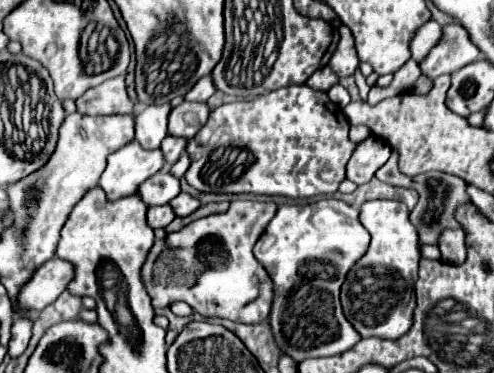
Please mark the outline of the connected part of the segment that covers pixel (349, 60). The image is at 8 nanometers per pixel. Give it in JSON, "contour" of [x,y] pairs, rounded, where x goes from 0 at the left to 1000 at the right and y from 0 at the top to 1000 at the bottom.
{"contour":[[[688,72],[688,115],[668,158],[668,180],[684,196],[684,206],[704,206],[713,201],[727,180],[729,164],[717,131],[717,105],[713,88],[704,83],[704,72]]]}

